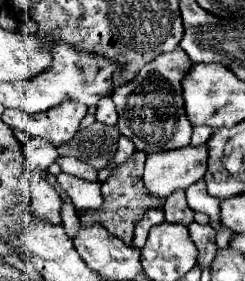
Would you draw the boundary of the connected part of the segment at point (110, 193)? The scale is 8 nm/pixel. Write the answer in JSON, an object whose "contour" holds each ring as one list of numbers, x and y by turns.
{"contour":[[136,152,132,158,128,158,124,164,120,164,118,170,106,182,102,182,102,196,104,196,102,208,94,210,94,212,92,210,79,211,80,223,102,222,108,232,112,232,114,236,118,236,126,244,132,244,134,226,140,220,140,216,144,216,144,212,148,208,162,206,162,202,164,202,164,200,154,200,154,196,148,196,148,190,144,188,144,182,140,180,142,170,144,170,144,160,146,160,146,154,144,152]]}

